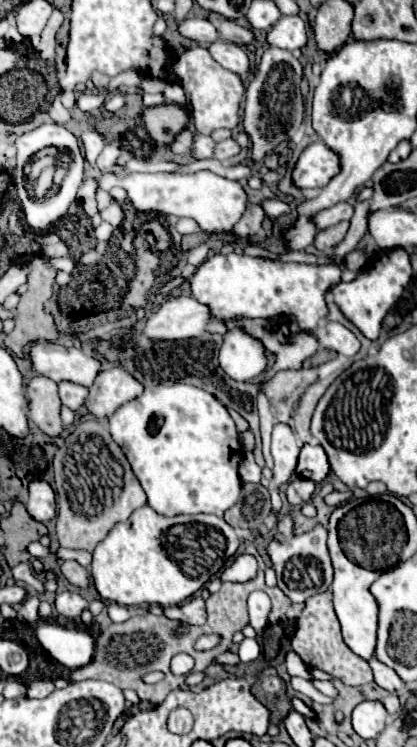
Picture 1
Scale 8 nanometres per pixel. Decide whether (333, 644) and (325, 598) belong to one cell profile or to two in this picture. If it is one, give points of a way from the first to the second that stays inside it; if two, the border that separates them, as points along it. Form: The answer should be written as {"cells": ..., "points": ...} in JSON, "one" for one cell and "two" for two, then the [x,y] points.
{"cells":"one","points":[[323,621]]}

